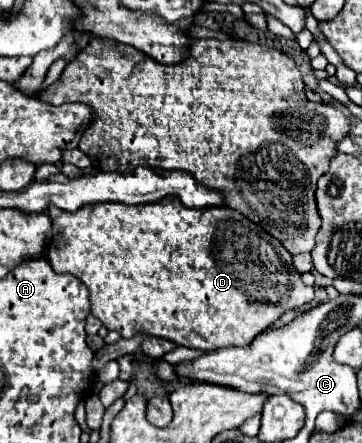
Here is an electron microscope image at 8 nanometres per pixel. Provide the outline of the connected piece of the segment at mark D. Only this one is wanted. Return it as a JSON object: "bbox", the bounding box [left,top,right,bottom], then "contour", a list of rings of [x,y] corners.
{"bbox":[47,197,313,349],"contour":[[[165,197],[161,201],[149,203],[149,205],[125,205],[125,203],[91,203],[75,213],[61,211],[53,205],[49,205],[47,215],[53,223],[53,239],[47,249],[49,265],[55,273],[71,273],[83,281],[83,285],[89,289],[89,301],[91,301],[91,315],[97,317],[109,331],[121,333],[121,337],[133,337],[139,331],[145,331],[155,337],[169,339],[177,345],[195,347],[195,349],[221,349],[231,345],[249,345],[255,335],[265,331],[269,325],[273,325],[285,311],[295,309],[299,305],[311,303],[313,299],[313,287],[303,285],[299,271],[291,263],[291,253],[285,251],[285,247],[273,239],[265,229],[249,221],[245,215],[241,215],[235,209],[229,207],[203,207],[203,209],[187,209],[179,199]]]}

